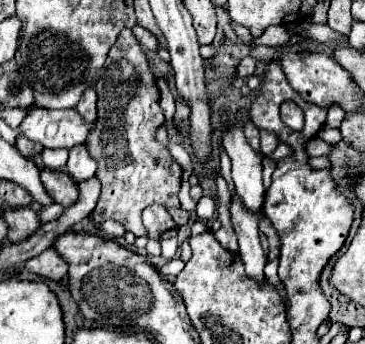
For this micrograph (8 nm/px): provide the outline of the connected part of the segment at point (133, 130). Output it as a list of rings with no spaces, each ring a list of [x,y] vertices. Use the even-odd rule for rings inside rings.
[[[122,29],[112,45],[104,69],[96,83],[98,121],[88,135],[86,149],[98,163],[96,177],[102,183],[102,195],[92,211],[94,223],[114,219],[132,231],[136,237],[147,236],[141,215],[148,205],[164,205],[178,225],[188,223],[188,211],[178,201],[182,167],[176,165],[170,151],[156,143],[156,129],[164,121],[158,105],[158,89],[148,59],[130,29]]]

